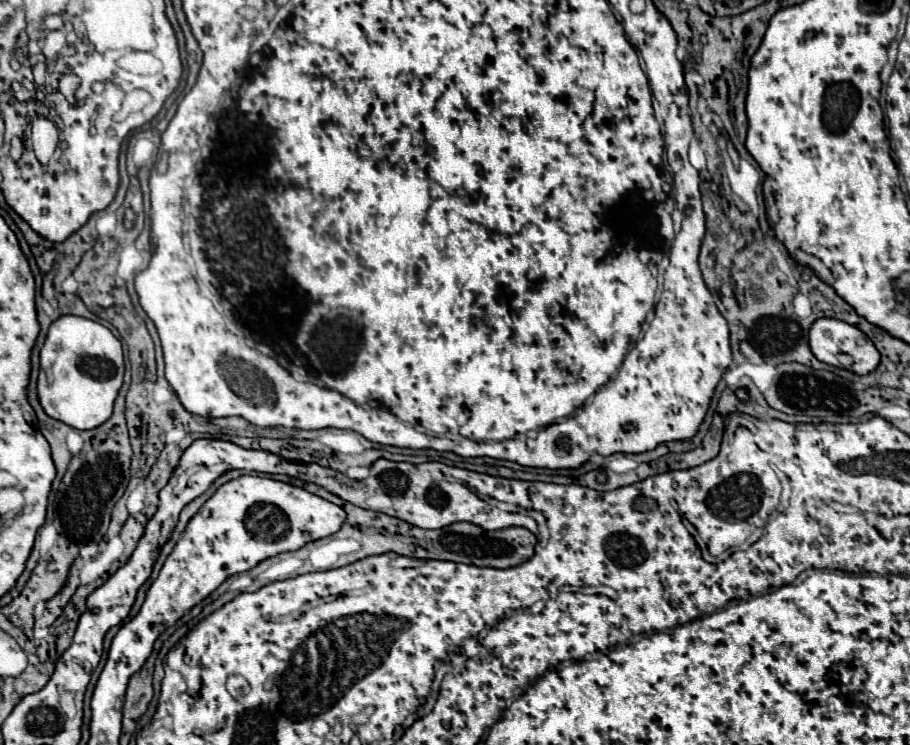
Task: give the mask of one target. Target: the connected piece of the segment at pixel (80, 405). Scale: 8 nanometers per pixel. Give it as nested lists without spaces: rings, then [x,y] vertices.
[[[61,315],[49,327],[45,345],[41,347],[41,373],[39,373],[39,401],[45,413],[61,423],[67,423],[75,429],[95,429],[111,417],[113,403],[123,385],[125,361],[123,361],[123,345],[121,341],[107,329],[105,325],[83,319],[77,315]]]

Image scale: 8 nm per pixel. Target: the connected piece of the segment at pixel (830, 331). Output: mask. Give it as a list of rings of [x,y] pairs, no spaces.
[[[817,319],[811,329],[809,329],[809,347],[811,353],[833,367],[841,367],[841,369],[849,369],[855,375],[867,375],[871,373],[877,365],[879,365],[879,351],[875,349],[875,345],[867,339],[865,333],[861,333],[857,327],[843,323],[839,319]]]

